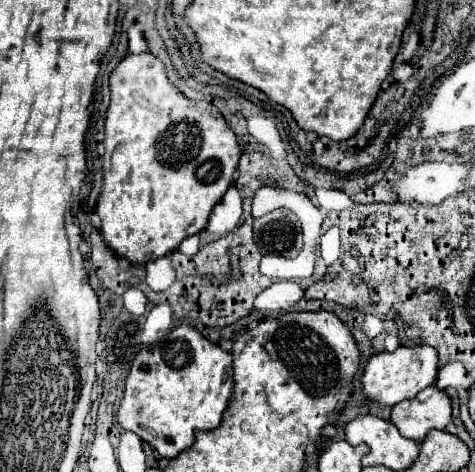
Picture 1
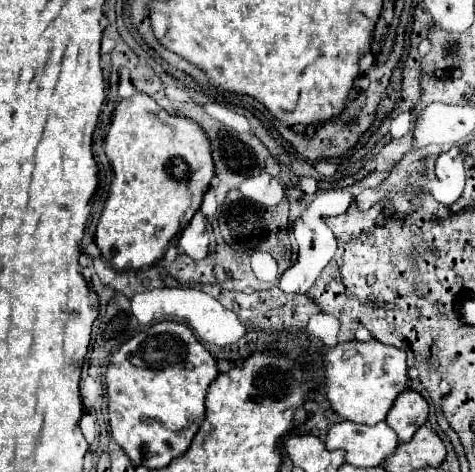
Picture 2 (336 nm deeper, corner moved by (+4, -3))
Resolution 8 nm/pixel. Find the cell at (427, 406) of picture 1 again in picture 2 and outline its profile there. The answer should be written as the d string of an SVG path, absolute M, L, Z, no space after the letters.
M406 389L396 397L392 409L386 415L386 423L396 431L400 441L410 441L414 431L426 423L428 413L430 407L426 399L414 389Z

